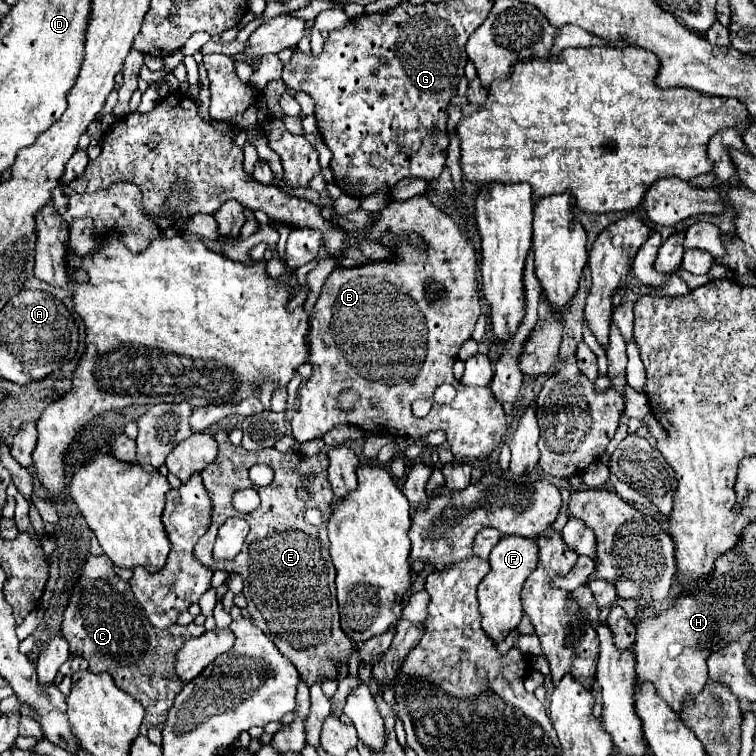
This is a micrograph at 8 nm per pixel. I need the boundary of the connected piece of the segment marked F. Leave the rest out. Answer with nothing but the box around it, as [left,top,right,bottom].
[478,535,538,643]

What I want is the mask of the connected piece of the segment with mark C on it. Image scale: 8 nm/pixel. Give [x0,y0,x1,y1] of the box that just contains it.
[62,555,204,725]

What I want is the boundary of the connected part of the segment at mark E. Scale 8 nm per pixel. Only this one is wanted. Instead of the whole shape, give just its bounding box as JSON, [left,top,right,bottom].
[194,431,354,687]

